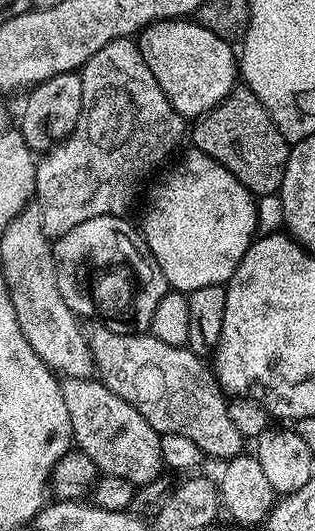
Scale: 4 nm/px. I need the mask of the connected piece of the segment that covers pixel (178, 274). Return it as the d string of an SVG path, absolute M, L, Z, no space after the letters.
M189 149L154 185L153 192L149 195L149 204L145 207L145 220L139 223L139 230L159 269L163 269L172 290L188 293L203 289L203 285L228 284L229 278L241 264L241 258L258 234L258 204L254 202L251 211L245 211L245 195L248 191L226 167L219 165L219 161L196 149Z

